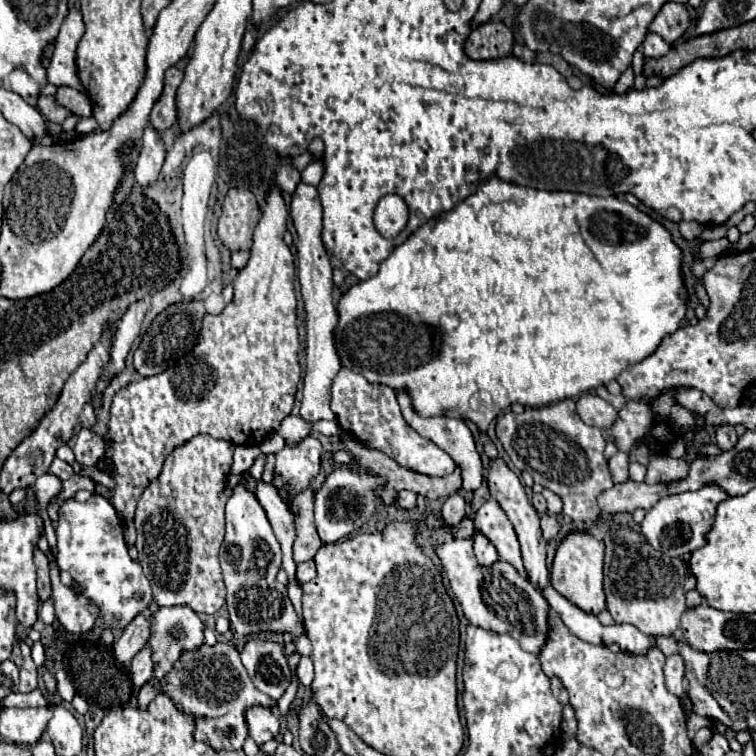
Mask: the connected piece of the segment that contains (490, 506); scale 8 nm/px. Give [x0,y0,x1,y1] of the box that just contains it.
[475,500,525,576]

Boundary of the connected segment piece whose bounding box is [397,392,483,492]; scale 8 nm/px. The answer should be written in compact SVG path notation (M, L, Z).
M403 392L397 394L397 400L399 400L399 406L401 406L401 412L403 412L403 418L425 438L433 440L441 450L445 450L453 462L457 464L457 468L461 470L461 478L463 478L463 490L477 490L481 484L483 484L483 462L481 462L481 456L477 452L477 446L475 446L475 438L471 434L471 430L467 428L467 424L463 420L455 420L455 418L421 418L413 408L411 408L411 400L407 400L407 396L403 396Z

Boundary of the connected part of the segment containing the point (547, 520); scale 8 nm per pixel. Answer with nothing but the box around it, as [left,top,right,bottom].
[541,514,559,542]

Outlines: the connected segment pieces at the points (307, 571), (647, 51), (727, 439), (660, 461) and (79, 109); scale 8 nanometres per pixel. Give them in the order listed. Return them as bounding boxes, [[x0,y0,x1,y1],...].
[[297,560,317,584],[643,34,671,58],[715,426,737,452],[647,454,689,484],[55,86,93,118]]

